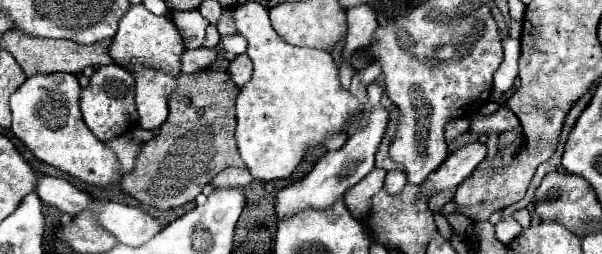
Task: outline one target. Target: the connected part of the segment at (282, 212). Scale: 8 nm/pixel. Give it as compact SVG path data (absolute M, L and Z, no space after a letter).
M373 81L369 87L367 87L367 93L369 93L369 103L373 105L373 111L371 111L371 117L367 119L367 125L359 131L355 131L353 135L349 135L347 143L339 149L339 151L329 151L325 153L317 163L315 167L311 169L311 173L307 173L303 179L287 185L285 189L279 191L277 199L275 199L275 215L277 219L285 219L289 215L295 215L303 209L329 209L339 197L343 197L343 193L353 187L355 183L359 183L375 165L373 165L373 159L375 159L375 151L377 151L377 145L385 133L385 127L387 127L387 111L381 107L381 95L383 95L383 89L377 85L377 81Z

